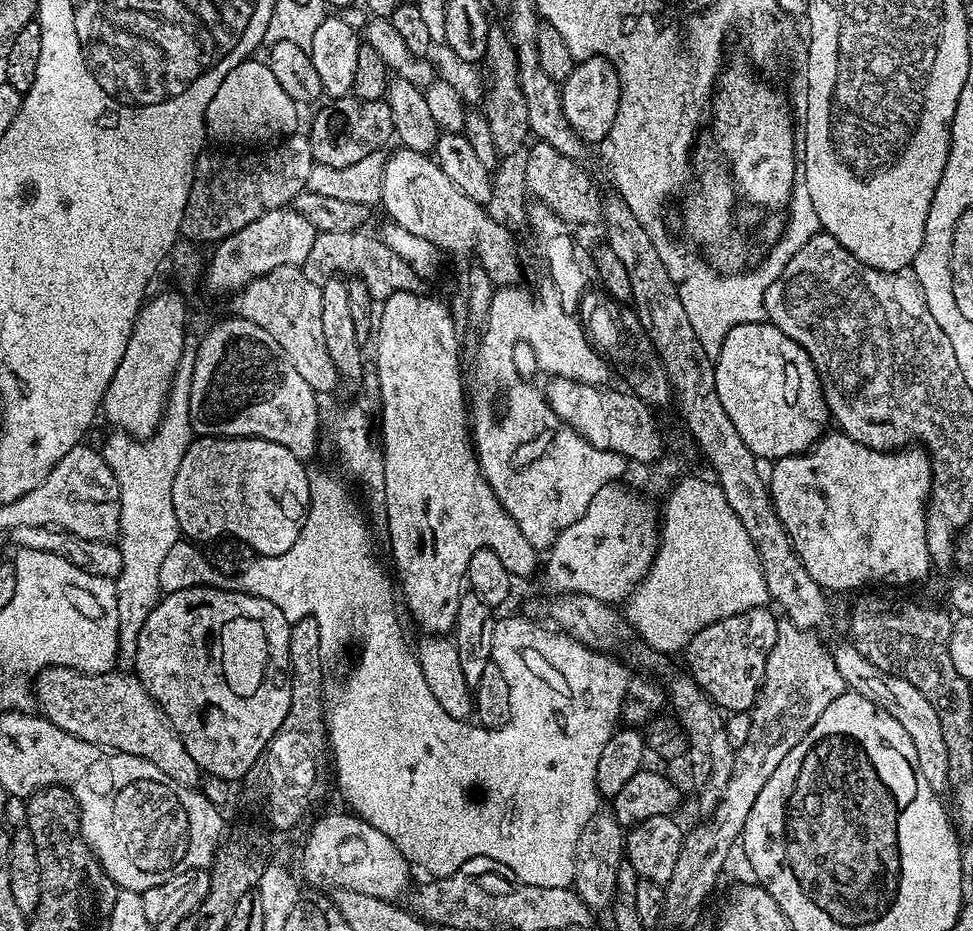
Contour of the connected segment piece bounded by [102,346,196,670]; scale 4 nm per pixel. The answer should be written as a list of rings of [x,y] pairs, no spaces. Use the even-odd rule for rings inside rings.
[[[185,347],[180,364],[168,391],[168,404],[164,417],[152,436],[137,438],[123,430],[113,431],[113,436],[102,447],[104,461],[110,466],[120,491],[120,535],[118,547],[122,556],[122,570],[114,577],[118,598],[118,650],[116,664],[128,670],[136,663],[138,634],[150,618],[150,610],[161,598],[158,574],[170,546],[182,539],[178,514],[174,514],[174,474],[194,439],[190,422],[190,386],[194,378],[196,348]]]

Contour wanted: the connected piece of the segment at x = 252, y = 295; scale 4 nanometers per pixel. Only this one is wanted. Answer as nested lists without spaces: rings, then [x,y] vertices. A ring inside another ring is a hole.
[[[278,266],[278,270],[270,270],[270,274],[253,278],[231,300],[236,311],[233,313],[239,319],[254,322],[254,326],[262,326],[266,334],[274,334],[274,342],[282,346],[294,370],[310,382],[317,394],[332,392],[336,383],[341,383],[336,363],[330,358],[330,350],[326,350],[326,334],[322,334],[322,287],[306,278],[303,267]]]

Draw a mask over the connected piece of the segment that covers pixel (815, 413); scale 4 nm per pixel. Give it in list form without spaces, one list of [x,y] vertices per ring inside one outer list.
[[[761,322],[734,326],[734,330],[726,334],[722,350],[715,356],[714,363],[718,399],[730,417],[730,422],[734,422],[734,430],[742,434],[742,442],[746,442],[746,446],[761,461],[775,462],[807,452],[825,435],[829,427],[827,424],[830,424],[830,413],[824,397],[824,387],[820,384],[820,373],[810,354],[806,354],[806,350],[802,350],[794,338],[782,334],[782,330],[773,324]]]

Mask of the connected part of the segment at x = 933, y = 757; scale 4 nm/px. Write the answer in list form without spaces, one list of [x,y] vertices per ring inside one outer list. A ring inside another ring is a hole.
[[[847,643],[834,648],[836,665],[838,672],[842,674],[844,679],[845,689],[862,694],[862,698],[866,698],[882,710],[886,710],[886,714],[890,714],[894,718],[894,722],[898,722],[898,726],[902,726],[902,730],[906,730],[906,734],[910,734],[910,742],[914,742],[914,750],[918,753],[918,766],[922,769],[926,784],[930,786],[930,790],[934,790],[937,794],[947,793],[950,754],[946,750],[946,738],[942,738],[942,722],[938,722],[938,710],[934,710],[934,706],[930,706],[926,694],[922,694],[922,690],[918,690],[918,686],[910,686],[910,682],[906,682],[906,678],[898,678],[886,670],[878,670],[878,666],[874,666],[874,662],[870,662],[870,658],[866,658],[857,650],[855,643]]]

